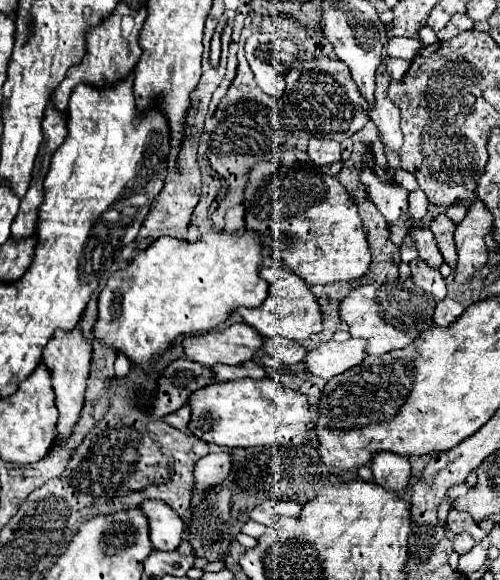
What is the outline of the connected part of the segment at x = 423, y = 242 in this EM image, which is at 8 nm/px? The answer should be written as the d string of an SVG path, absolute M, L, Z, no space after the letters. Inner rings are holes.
M421 227L421 229L413 229L411 231L411 237L415 241L415 247L419 251L419 257L431 267L431 269L439 269L441 263L443 263L443 257L441 257L441 251L437 249L437 243L435 243L435 237L433 233L427 229L427 227Z

